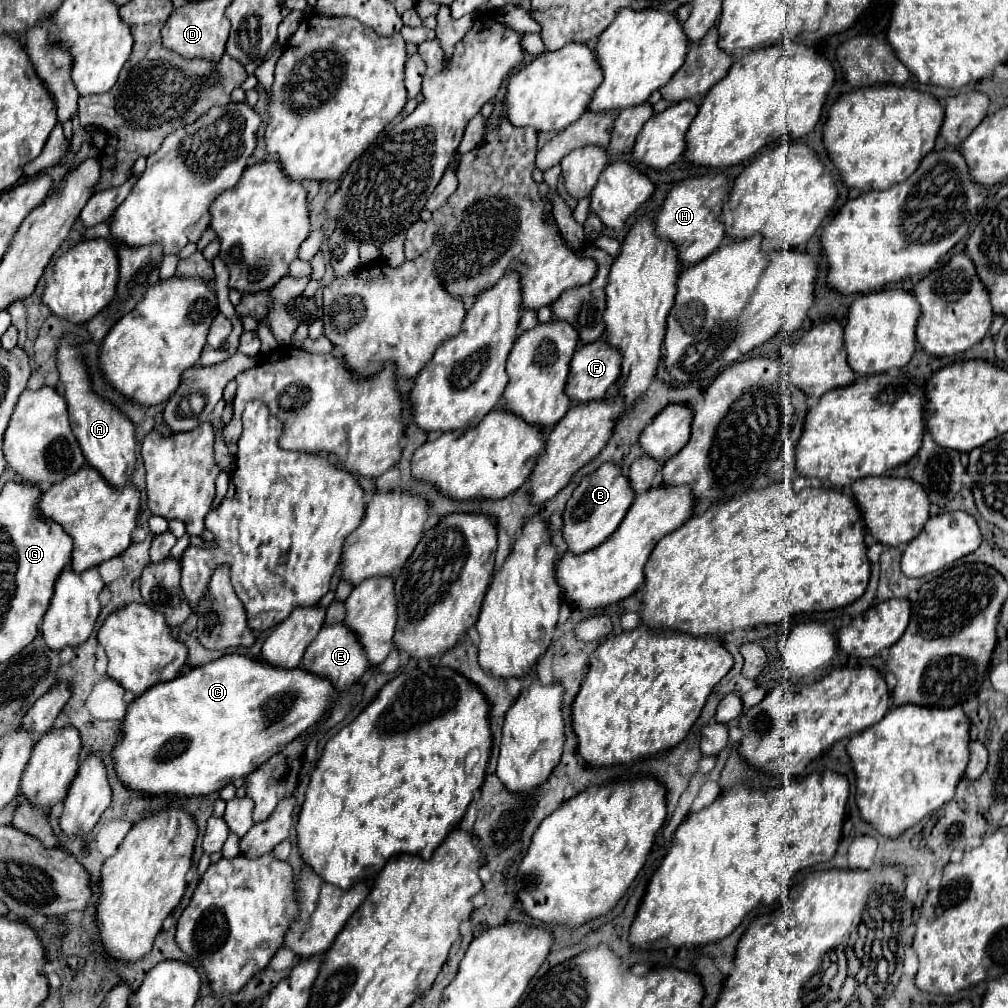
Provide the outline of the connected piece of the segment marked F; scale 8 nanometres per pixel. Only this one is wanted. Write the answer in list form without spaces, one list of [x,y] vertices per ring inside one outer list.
[[[602,339],[596,343],[590,343],[590,345],[580,345],[570,361],[566,395],[570,397],[570,401],[576,401],[576,403],[600,401],[600,399],[604,399],[608,387],[614,385],[618,377],[620,377],[620,353],[614,347],[606,345],[606,341],[602,341]]]

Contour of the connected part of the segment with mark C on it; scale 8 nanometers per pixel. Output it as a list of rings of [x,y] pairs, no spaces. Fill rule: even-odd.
[[[224,655],[190,669],[186,675],[154,685],[134,699],[122,723],[122,739],[112,751],[114,771],[124,787],[148,797],[182,795],[202,797],[220,791],[238,777],[250,775],[274,753],[280,753],[292,737],[318,723],[330,709],[334,689],[328,679],[312,677],[304,669],[278,669],[246,655]]]

